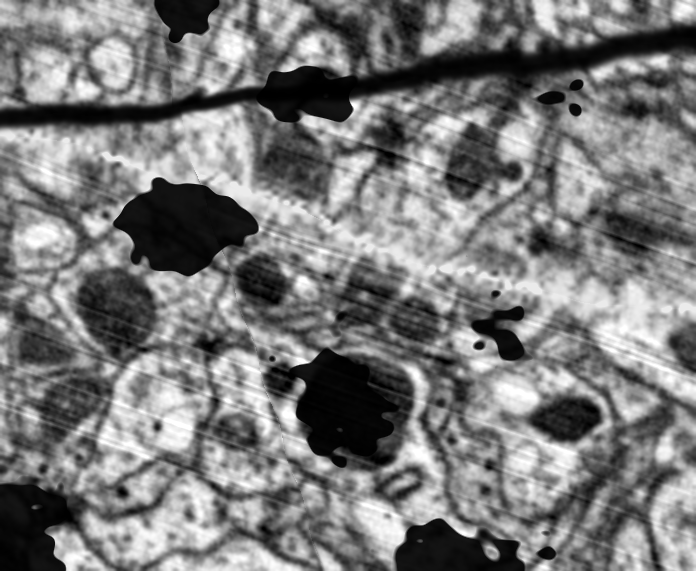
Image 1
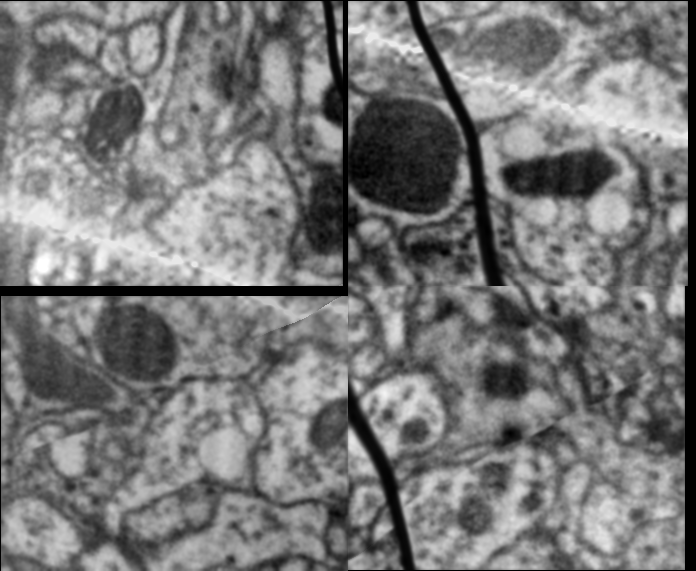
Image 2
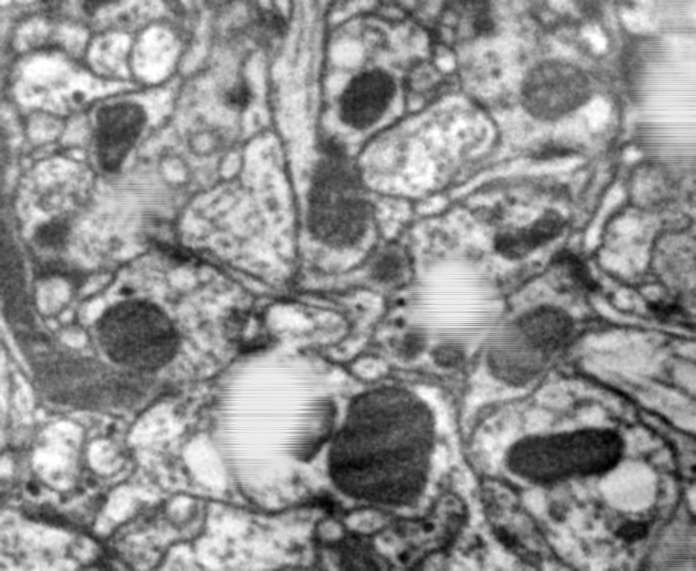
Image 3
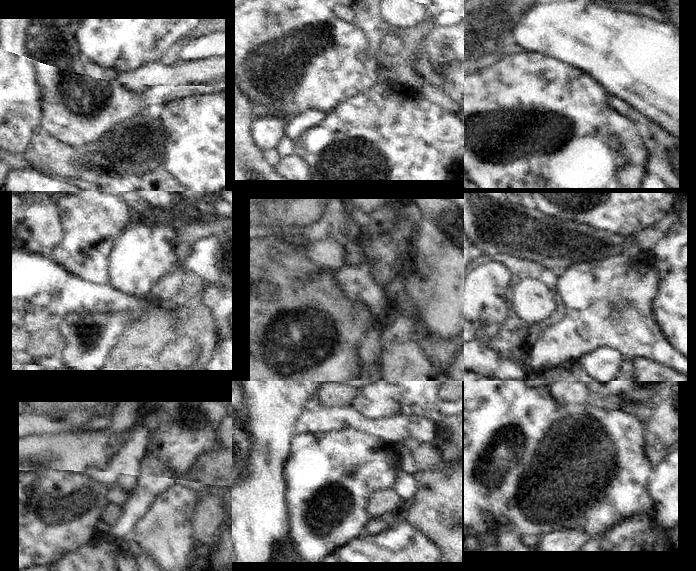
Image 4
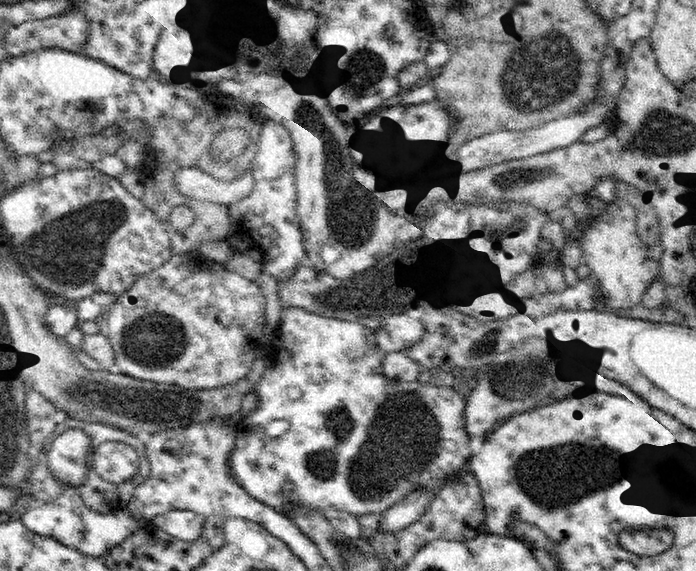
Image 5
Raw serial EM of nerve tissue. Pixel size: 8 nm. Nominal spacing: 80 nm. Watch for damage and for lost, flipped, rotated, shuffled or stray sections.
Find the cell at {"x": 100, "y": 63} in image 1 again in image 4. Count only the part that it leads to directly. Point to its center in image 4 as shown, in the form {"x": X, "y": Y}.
{"x": 141, "y": 256}

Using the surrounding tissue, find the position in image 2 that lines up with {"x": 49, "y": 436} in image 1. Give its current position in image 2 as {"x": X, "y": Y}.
{"x": 91, "y": 453}

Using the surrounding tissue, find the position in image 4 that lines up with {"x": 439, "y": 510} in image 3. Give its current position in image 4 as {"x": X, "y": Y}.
{"x": 623, "y": 543}

